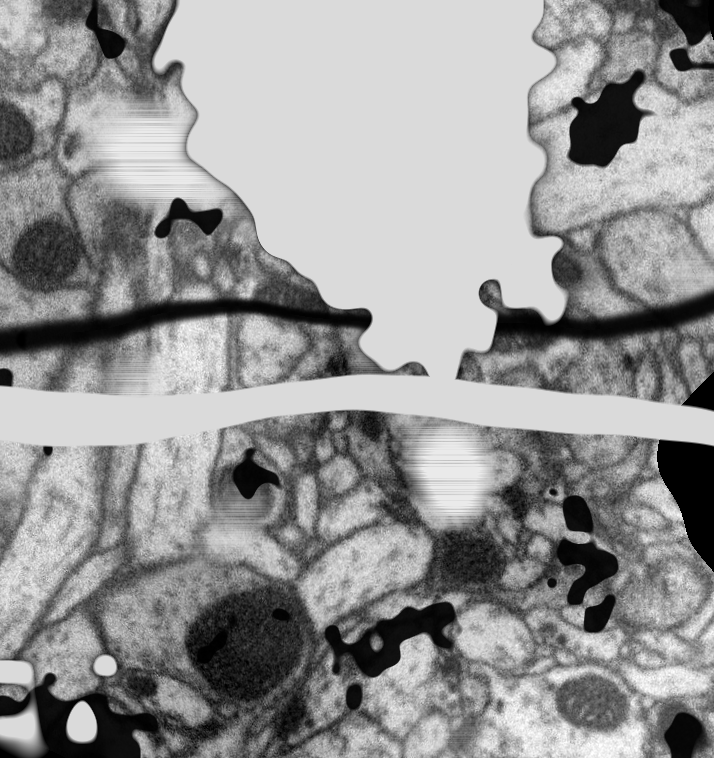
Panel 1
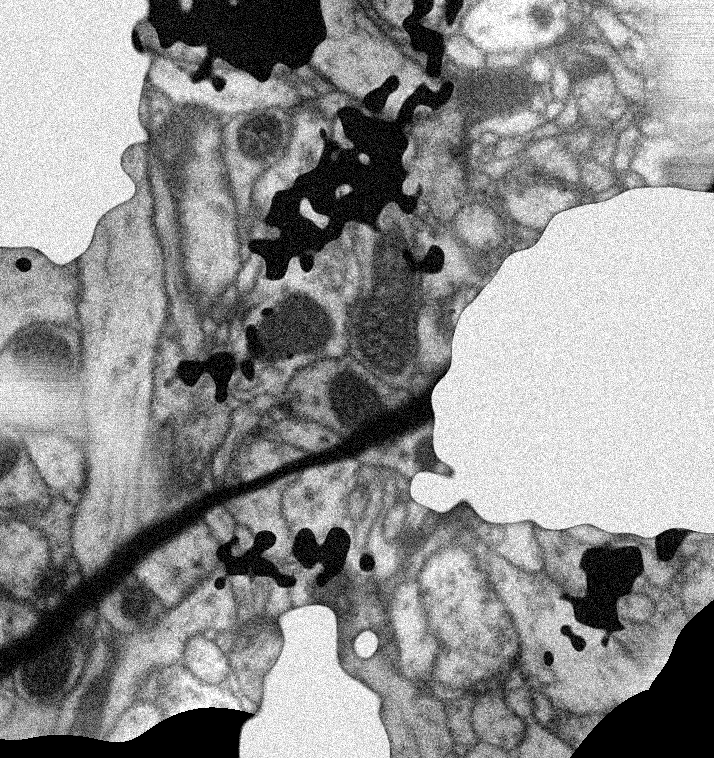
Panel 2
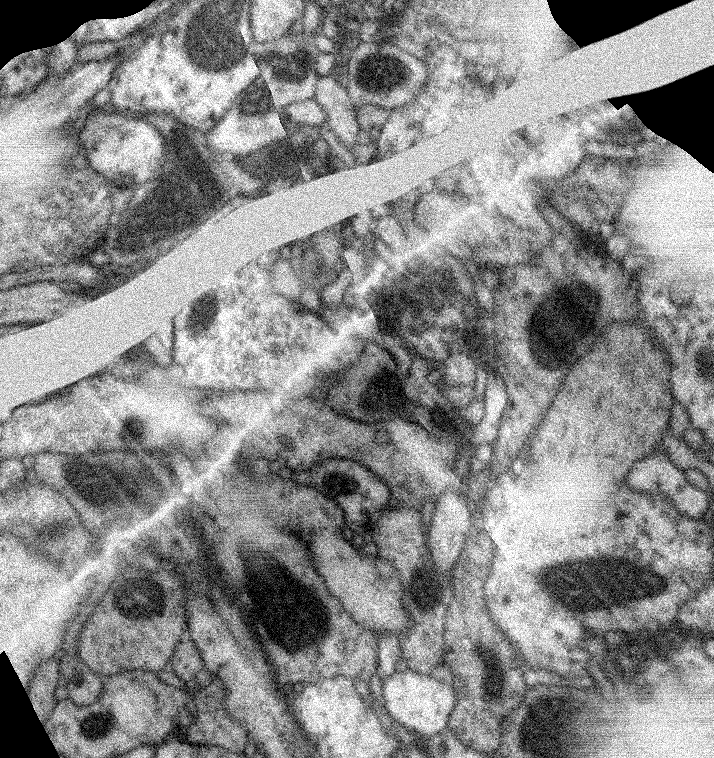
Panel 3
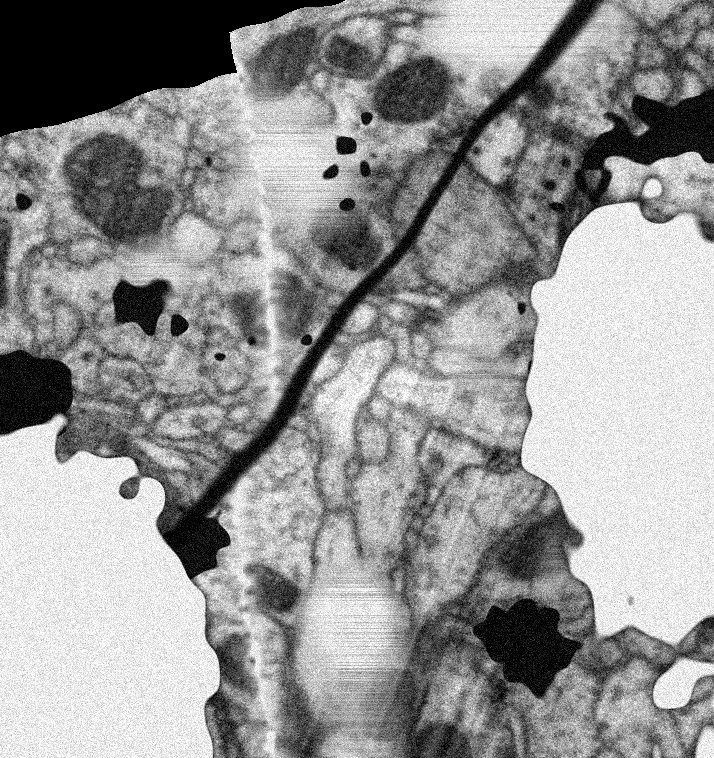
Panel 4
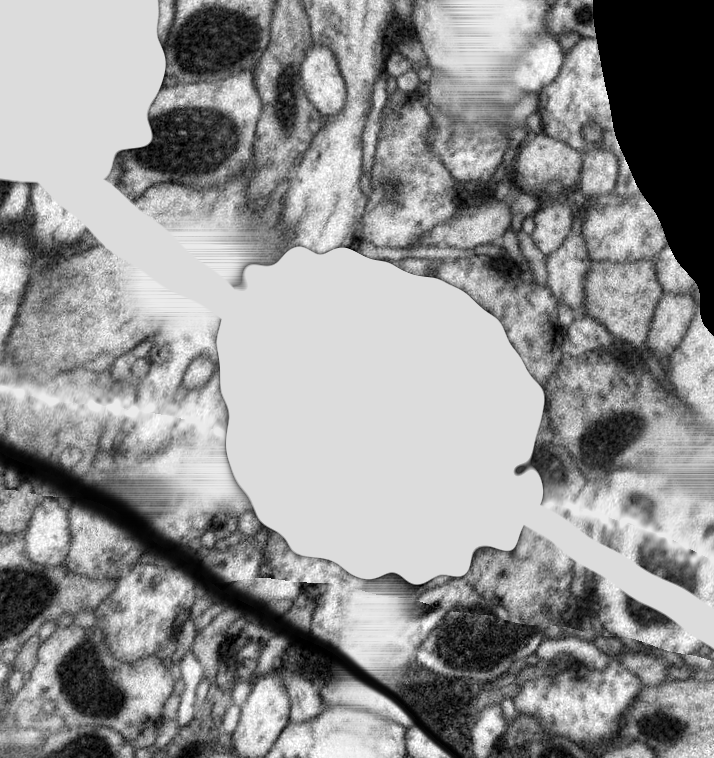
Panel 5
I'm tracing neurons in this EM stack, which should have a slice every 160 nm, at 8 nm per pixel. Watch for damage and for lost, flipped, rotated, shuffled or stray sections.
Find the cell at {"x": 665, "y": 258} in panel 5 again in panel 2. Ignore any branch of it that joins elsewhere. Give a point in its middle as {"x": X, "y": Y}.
{"x": 60, "y": 463}

